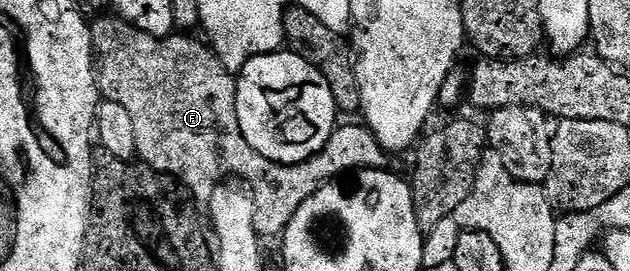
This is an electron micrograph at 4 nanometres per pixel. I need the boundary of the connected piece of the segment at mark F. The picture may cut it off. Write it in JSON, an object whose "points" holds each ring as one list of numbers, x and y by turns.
{"points":[[98,17,90,23,90,40,94,46,94,58,96,60,96,78,98,80,98,90,103,100,110,100,122,105,128,109,128,113,132,115,132,122,136,129,136,145,137,158,149,165,152,169,163,171,166,175,173,175,175,179,181,181,195,196,209,197,213,195,214,188,219,182,218,179,222,175,222,171,226,175,235,175,248,188,249,194,254,201,254,224,258,230,259,236,266,237,266,235,274,235,274,237,281,236,285,231,288,221,292,221,292,217,296,213,296,209,300,209,300,205,304,205,304,201,308,201,308,197,312,197,312,193,316,193,323,187,324,184,337,180,339,177,345,176,347,173,354,173,365,171,367,169,386,169,391,166,391,156,382,148,380,141,376,141,376,137,370,132,369,127,359,125,359,127,342,127,343,125,335,126,332,137,324,145,324,149,320,154,313,155,311,159,305,159,303,163,273,163,268,161,268,157,264,157,260,153,256,153,256,149,252,149,248,145,248,141,242,135,242,130,238,124,236,117,236,93,238,92,238,84,235,76,231,71,218,60,217,55,205,42,197,43,194,39,185,39,185,34,171,33,165,35,162,39,160,37,152,37,148,33,144,33,140,29,136,29,130,23,126,22,121,17]]}

